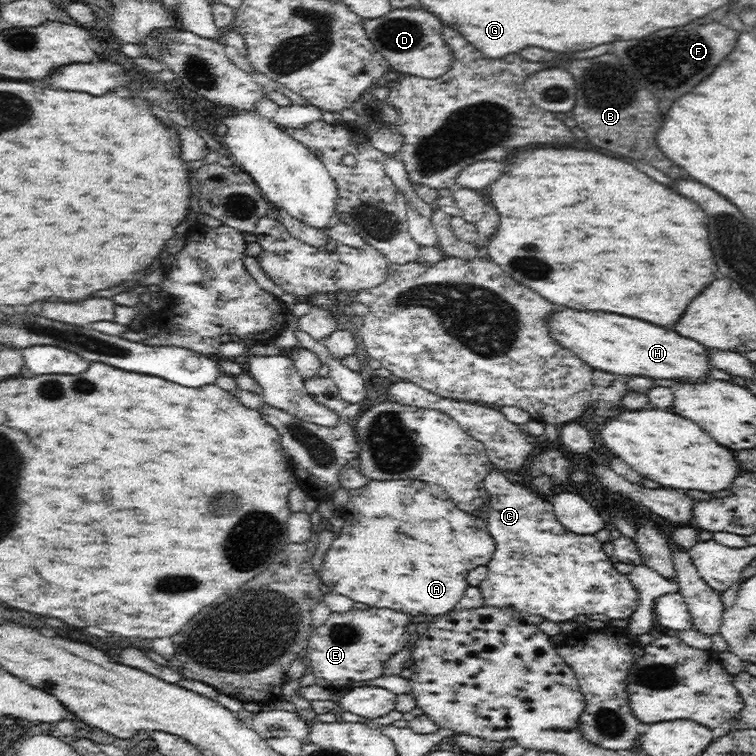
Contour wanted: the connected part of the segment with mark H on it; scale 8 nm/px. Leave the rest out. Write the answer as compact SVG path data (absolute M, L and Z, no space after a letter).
M566 308L552 314L548 322L551 336L594 370L630 377L670 378L684 383L706 381L711 372L710 354L702 344L644 320L608 312L578 312Z

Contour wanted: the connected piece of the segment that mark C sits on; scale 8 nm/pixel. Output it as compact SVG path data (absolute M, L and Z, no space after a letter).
M492 469L490 474L484 478L484 485L486 490L489 492L489 500L486 505L486 510L483 514L485 522L487 523L487 529L490 531L492 538L495 542L495 549L492 553L491 559L487 564L488 574L486 580L483 580L479 584L479 590L484 598L483 603L485 606L496 606L497 608L511 608L515 610L516 614L520 614L522 619L528 618L528 616L541 616L545 618L546 621L551 621L555 623L566 623L573 622L579 618L588 616L589 614L606 614L610 620L617 619L630 619L630 616L634 614L636 607L638 606L639 594L636 592L632 583L628 580L625 574L620 573L614 567L614 559L608 557L608 554L604 553L602 549L602 543L599 542L596 537L592 534L574 534L570 532L567 528L562 526L562 523L557 519L555 515L555 510L553 509L550 498L544 498L537 495L530 487L518 486L512 484L506 479L506 476L502 474L501 470Z

